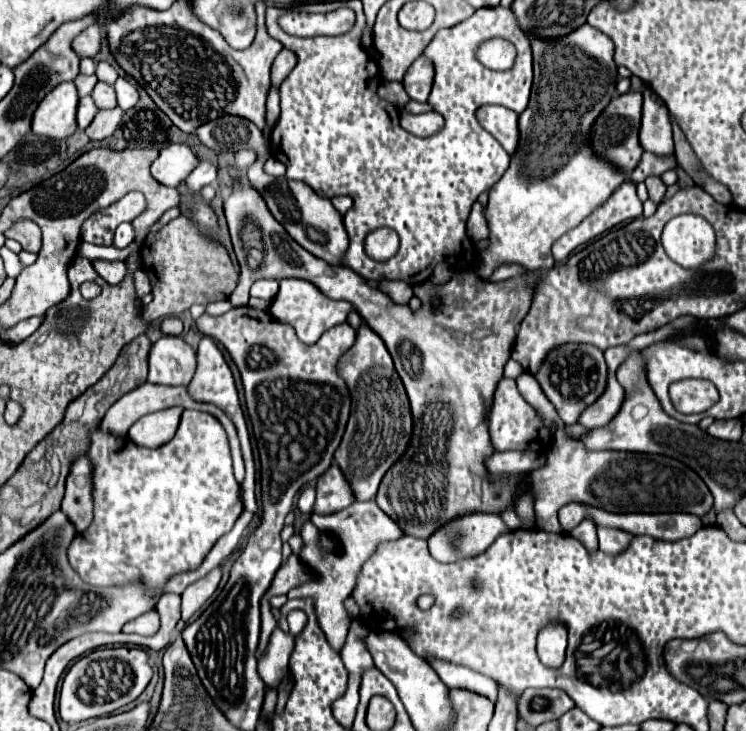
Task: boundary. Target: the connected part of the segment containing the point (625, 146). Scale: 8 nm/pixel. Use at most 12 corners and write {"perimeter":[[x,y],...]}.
{"perimeter":[[642,93],[610,101],[592,147],[626,173],[642,157]]}

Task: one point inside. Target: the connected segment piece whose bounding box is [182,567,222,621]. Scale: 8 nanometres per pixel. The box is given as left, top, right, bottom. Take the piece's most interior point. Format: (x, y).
(194, 595)

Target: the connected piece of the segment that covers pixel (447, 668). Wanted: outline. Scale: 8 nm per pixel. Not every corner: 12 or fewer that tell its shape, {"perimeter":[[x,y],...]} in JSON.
{"perimeter":[[430,663],[450,689],[466,689],[496,703],[498,685],[468,667]]}

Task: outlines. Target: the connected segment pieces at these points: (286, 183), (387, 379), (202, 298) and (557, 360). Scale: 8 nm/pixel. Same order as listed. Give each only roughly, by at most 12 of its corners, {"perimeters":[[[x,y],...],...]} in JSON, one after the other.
{"perimeters":[[[248,169],[274,219],[312,255],[338,265],[342,215],[304,181]],[[368,325],[338,363],[352,413],[334,457],[374,499],[406,453],[410,401]],[[184,215],[146,237],[146,323],[224,301],[240,279]],[[556,347],[536,375],[566,425],[608,383],[596,347]]]}

